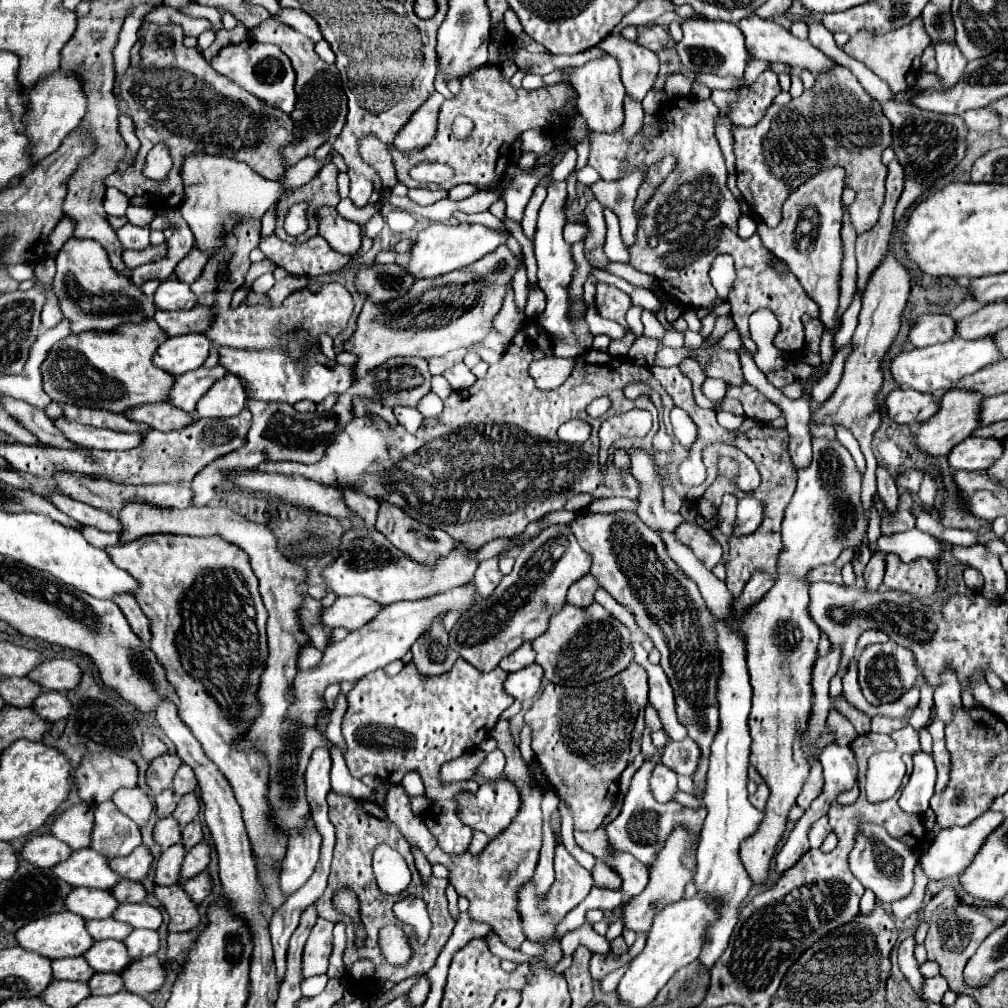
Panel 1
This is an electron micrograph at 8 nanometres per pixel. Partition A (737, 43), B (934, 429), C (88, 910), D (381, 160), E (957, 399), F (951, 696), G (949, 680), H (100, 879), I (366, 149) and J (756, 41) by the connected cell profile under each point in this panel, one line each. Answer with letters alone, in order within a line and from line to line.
A
B E
C
D I
F G
H
J

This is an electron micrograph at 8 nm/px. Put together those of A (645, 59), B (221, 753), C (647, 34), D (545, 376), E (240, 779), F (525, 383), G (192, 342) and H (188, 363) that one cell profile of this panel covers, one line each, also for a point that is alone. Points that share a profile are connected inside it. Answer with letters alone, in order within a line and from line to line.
A
B E
C
D
F
G H

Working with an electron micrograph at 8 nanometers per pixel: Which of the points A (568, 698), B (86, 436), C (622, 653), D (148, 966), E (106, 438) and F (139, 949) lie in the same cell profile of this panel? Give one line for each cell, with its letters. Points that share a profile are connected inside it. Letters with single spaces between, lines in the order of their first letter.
A
B E
C
D
F

